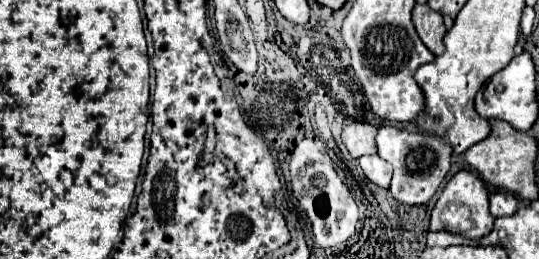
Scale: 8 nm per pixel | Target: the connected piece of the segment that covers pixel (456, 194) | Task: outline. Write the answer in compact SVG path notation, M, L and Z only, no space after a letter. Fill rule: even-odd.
M460 170L450 178L450 182L440 192L440 198L432 210L430 230L448 230L454 234L462 234L466 238L482 238L494 226L494 218L488 212L488 190L484 182L468 170Z

